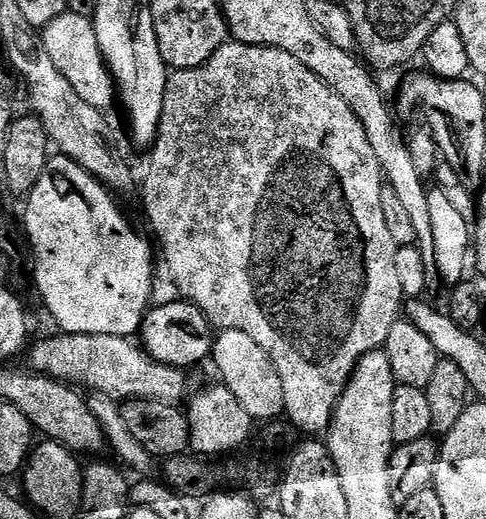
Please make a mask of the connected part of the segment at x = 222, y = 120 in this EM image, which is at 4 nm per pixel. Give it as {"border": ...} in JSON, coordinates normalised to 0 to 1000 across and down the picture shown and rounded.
{"border":[[[481,77],[461,85],[447,85],[414,125],[348,139],[321,276],[309,289],[313,304],[288,364],[296,378],[296,410],[321,447],[327,486],[329,480],[337,486],[337,511],[370,563],[364,566],[414,595],[447,636],[506,638],[506,645],[514,645],[514,653],[549,682],[574,724],[580,788],[588,800],[593,794],[591,809],[634,834],[626,838],[658,838],[681,819],[683,798],[741,690],[788,671],[807,620],[821,617],[827,599],[831,565],[813,522],[807,455],[782,397],[794,372],[794,351],[745,237],[700,185],[654,152],[654,145],[621,129],[605,106],[553,87],[502,87]]]}

